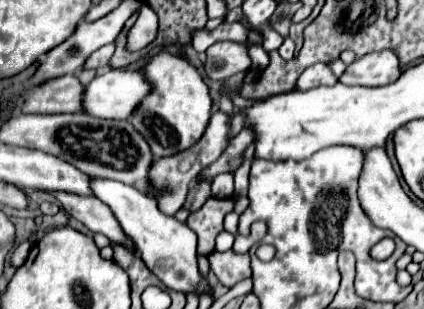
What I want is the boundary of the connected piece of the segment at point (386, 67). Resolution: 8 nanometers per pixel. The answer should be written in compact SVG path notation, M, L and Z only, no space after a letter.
M382 49L372 51L362 57L358 57L354 63L350 63L340 77L340 83L344 85L366 85L366 87L380 87L396 81L402 73L398 67L394 49Z

